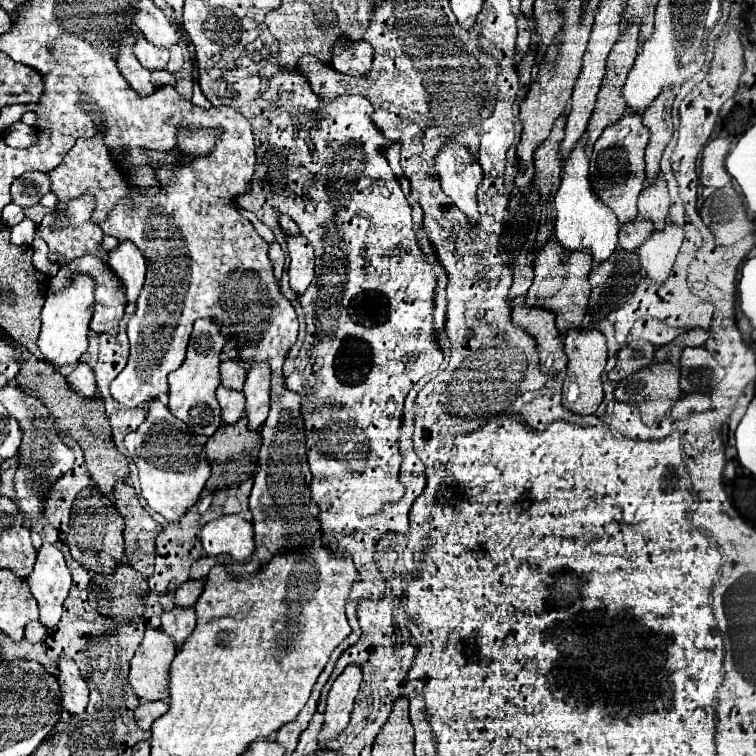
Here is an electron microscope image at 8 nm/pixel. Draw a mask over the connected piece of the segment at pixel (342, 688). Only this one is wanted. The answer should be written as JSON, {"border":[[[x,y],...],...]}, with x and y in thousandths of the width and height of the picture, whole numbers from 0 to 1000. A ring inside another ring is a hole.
{"border":[[[460,881],[439,905],[439,913],[434,918],[434,934],[429,942],[429,963],[423,968],[423,979],[434,981],[437,976],[444,976],[463,952],[466,931],[474,918],[479,902],[479,884],[476,881]]]}

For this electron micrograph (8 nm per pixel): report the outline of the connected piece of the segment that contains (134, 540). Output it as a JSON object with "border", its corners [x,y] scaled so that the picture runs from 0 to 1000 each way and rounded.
{"border":[[[156,638],[148,653],[148,664],[167,690],[164,717],[169,746],[185,759],[201,762],[206,738],[206,706],[214,701],[214,696],[188,672],[177,646],[169,640]]]}

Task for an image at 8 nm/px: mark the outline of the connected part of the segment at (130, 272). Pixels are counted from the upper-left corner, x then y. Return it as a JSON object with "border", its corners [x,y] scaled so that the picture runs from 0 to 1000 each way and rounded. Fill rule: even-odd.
{"border":[[[164,317],[151,331],[143,333],[143,352],[164,376],[169,402],[177,402],[190,378],[190,362],[193,362],[193,344],[188,333],[177,325],[177,320]]]}

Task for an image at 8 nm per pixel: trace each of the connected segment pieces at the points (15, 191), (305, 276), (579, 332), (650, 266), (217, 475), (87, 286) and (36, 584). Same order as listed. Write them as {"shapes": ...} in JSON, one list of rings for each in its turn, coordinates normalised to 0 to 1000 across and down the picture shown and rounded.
{"shapes":[[[[34,228],[16,243],[16,267],[37,275],[50,270],[53,262],[66,251],[66,233],[61,228]]],[[[378,312],[384,339],[384,381],[399,392],[415,368],[415,331],[402,312]]],[[[759,434],[759,437],[749,439],[746,455],[749,455],[749,468],[751,468],[751,500],[759,497],[767,511],[767,526],[759,534],[749,534],[749,540],[759,548],[786,548],[799,526],[799,513],[796,513],[794,497],[796,497],[802,476],[804,476],[802,444],[788,434]]],[[[886,291],[876,304],[865,304],[865,310],[844,331],[852,362],[876,376],[892,352],[902,317],[905,304]]],[[[320,550],[310,561],[294,561],[291,569],[286,569],[283,577],[278,577],[272,585],[272,598],[280,611],[280,630],[272,638],[272,651],[312,646],[320,638],[325,638],[328,632],[333,632],[339,624],[339,616],[341,616],[341,598],[347,590],[344,582],[347,582],[347,577],[328,566],[325,550]]],[[[98,362],[93,376],[74,389],[63,389],[56,407],[56,437],[50,460],[77,489],[93,489],[103,481],[106,471],[116,463],[116,429],[124,413],[124,368],[116,362]]],[[[58,717],[50,725],[50,738],[42,759],[34,765],[45,791],[53,804],[53,823],[61,831],[69,831],[79,823],[82,799],[90,788],[95,765],[87,749],[85,733],[71,722]]]]}

